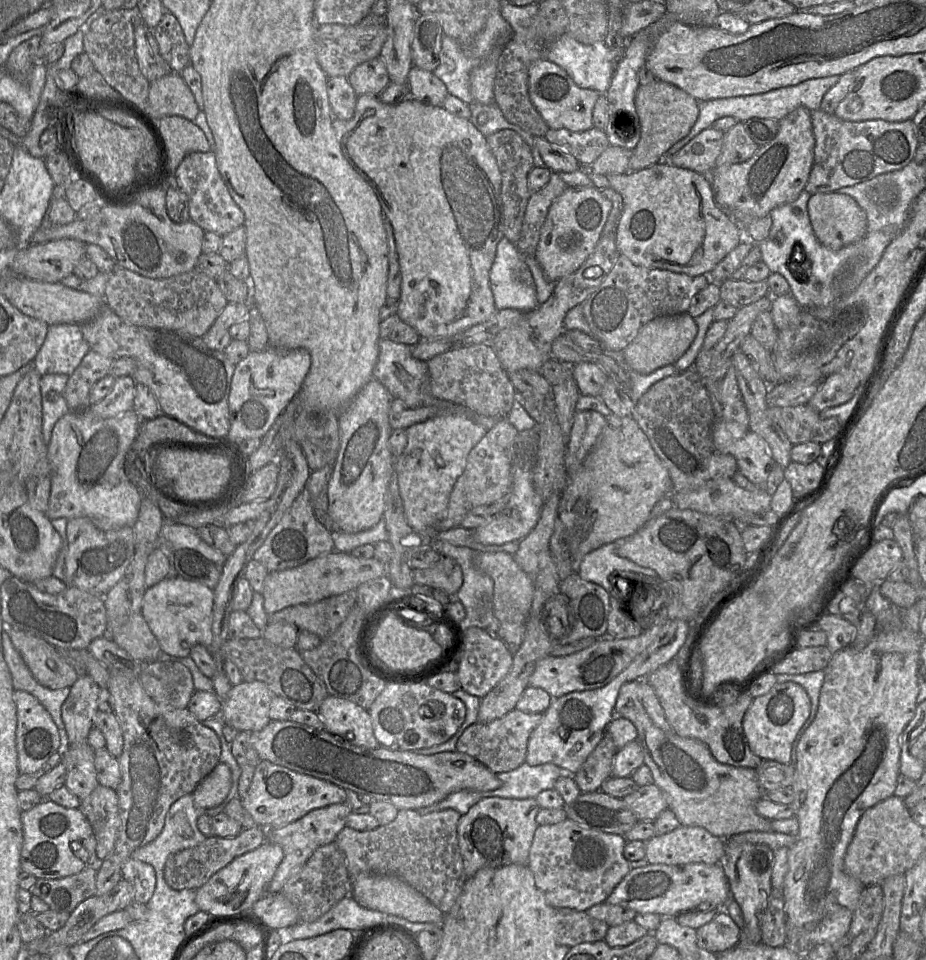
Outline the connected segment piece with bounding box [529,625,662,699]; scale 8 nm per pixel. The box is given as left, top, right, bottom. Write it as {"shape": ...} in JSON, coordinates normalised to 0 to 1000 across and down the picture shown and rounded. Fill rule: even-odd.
{"shape":[[[705,652],[689,664],[661,666],[646,665],[636,674],[611,683],[590,683],[579,690],[571,706],[571,715],[585,717],[597,728],[619,720],[633,720],[649,717],[675,698],[710,664],[715,652]]]}

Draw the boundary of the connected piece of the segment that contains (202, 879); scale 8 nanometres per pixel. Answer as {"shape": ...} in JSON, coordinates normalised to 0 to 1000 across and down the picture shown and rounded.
{"shape":[[[287,863],[262,864],[253,873],[224,872],[216,879],[184,891],[178,901],[178,917],[188,927],[214,926],[233,908],[245,902],[254,894],[270,888],[287,876]]]}

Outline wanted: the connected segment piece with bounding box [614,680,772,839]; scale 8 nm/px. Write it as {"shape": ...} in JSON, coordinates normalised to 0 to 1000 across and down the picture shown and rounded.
{"shape":[[[689,708],[677,710],[670,717],[663,735],[663,747],[676,748],[686,756],[687,771],[693,779],[695,796],[702,800],[706,817],[716,825],[721,835],[721,843],[727,845],[734,859],[758,861],[780,874],[805,867],[834,866],[833,855],[816,845],[817,834],[826,828],[819,815],[816,801],[780,796],[770,789],[759,773],[735,768],[727,759],[726,763],[717,763],[707,756],[690,729]]]}

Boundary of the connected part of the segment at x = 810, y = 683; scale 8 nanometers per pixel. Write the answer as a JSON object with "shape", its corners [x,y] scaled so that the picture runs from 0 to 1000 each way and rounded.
{"shape":[[[889,698],[875,700],[870,702],[862,702],[862,703],[855,703],[855,702],[838,703],[839,713],[843,713],[848,710],[857,710],[869,718],[876,730],[876,740],[875,740],[874,747],[868,753],[868,755],[865,757],[865,759],[863,760],[855,775],[853,796],[857,797],[857,799],[860,798],[860,795],[861,795],[862,774],[865,768],[867,767],[868,763],[871,760],[871,758],[876,755],[876,753],[880,749],[880,746],[882,744],[886,719],[890,710],[890,705],[891,705],[891,702]]]}

